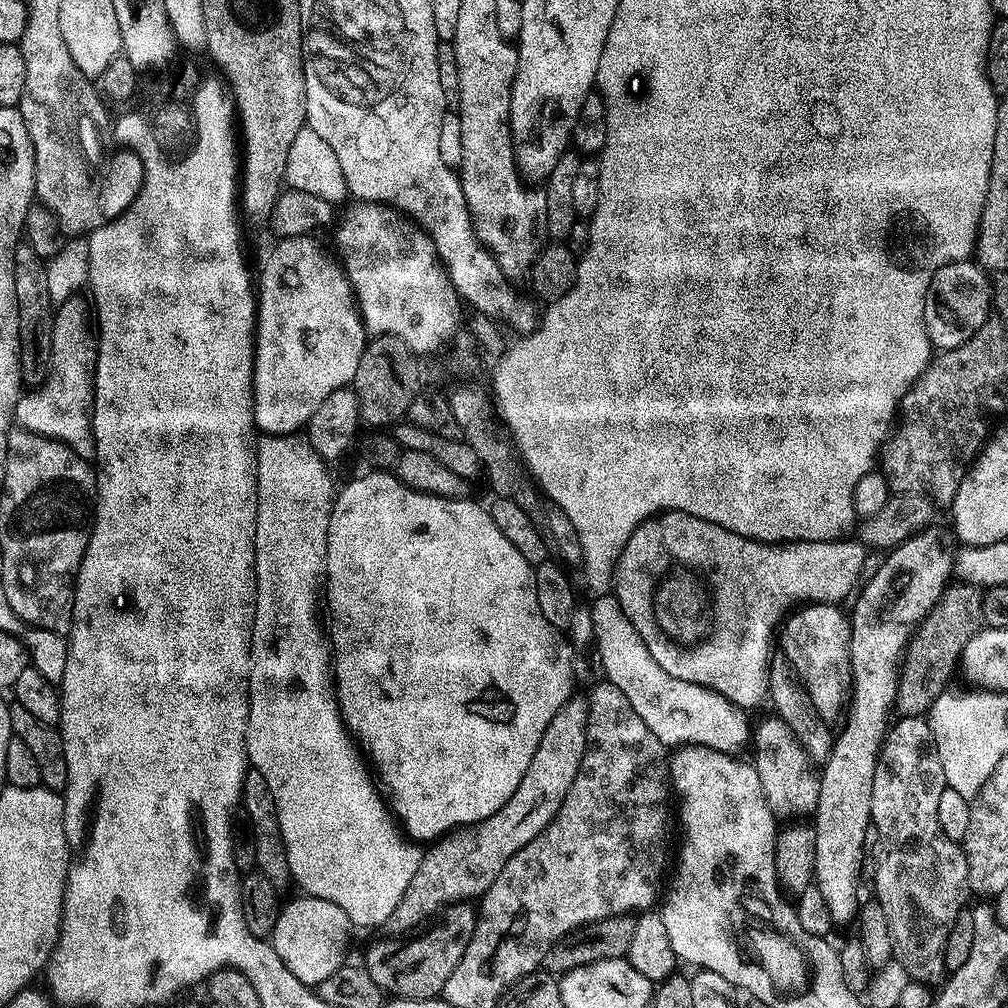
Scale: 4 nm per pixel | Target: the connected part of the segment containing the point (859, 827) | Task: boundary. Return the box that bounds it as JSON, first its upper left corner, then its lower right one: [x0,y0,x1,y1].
[814,526,954,922]

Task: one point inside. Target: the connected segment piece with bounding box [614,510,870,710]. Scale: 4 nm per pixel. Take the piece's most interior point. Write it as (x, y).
(704, 600)

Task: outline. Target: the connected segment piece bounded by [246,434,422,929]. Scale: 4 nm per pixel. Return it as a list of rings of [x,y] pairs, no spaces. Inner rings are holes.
[[[264,434],[264,435],[261,435],[261,436],[260,436],[260,437],[259,437],[259,440],[258,440],[258,443],[257,443],[257,446],[256,446],[256,477],[257,477],[257,478],[258,478],[258,522],[257,522],[257,523],[256,523],[256,617],[255,617],[255,618],[254,618],[254,626],[253,626],[253,627],[252,627],[252,665],[251,665],[251,666],[250,666],[250,678],[249,678],[249,679],[248,679],[248,729],[247,729],[247,730],[246,730],[246,750],[247,750],[247,751],[248,751],[248,763],[249,763],[249,765],[251,765],[251,767],[254,767],[254,768],[256,768],[256,769],[257,769],[257,770],[258,770],[258,774],[262,774],[262,775],[263,775],[263,776],[264,776],[264,777],[265,777],[265,778],[266,778],[266,786],[267,786],[267,787],[268,787],[268,789],[269,789],[269,790],[270,790],[270,794],[274,794],[274,802],[275,802],[275,803],[276,803],[276,813],[277,813],[277,814],[278,814],[278,826],[279,826],[279,827],[280,827],[280,829],[281,829],[281,830],[282,830],[282,838],[283,838],[283,839],[284,839],[284,845],[285,845],[285,846],[286,846],[286,858],[287,858],[287,859],[288,859],[288,871],[289,871],[289,873],[290,873],[290,876],[291,876],[291,879],[292,879],[292,880],[293,880],[293,881],[294,881],[294,880],[295,880],[295,879],[296,879],[296,880],[297,880],[297,882],[298,882],[298,883],[300,883],[300,884],[301,884],[301,886],[302,886],[302,887],[304,887],[304,888],[301,888],[301,889],[303,889],[303,891],[304,891],[304,892],[305,892],[305,893],[307,893],[307,895],[309,895],[309,896],[321,896],[321,897],[327,897],[327,898],[328,898],[328,900],[329,900],[329,901],[330,901],[330,902],[334,902],[334,904],[335,904],[335,905],[337,905],[337,906],[338,906],[338,907],[339,907],[339,909],[341,909],[341,910],[344,910],[344,911],[345,911],[345,912],[346,912],[346,915],[347,915],[347,917],[348,917],[348,918],[349,918],[349,920],[350,920],[350,922],[351,922],[351,923],[352,923],[352,925],[354,925],[354,926],[355,926],[355,927],[356,927],[356,928],[357,928],[357,929],[360,929],[360,928],[372,928],[372,927],[374,927],[374,926],[375,926],[375,924],[376,924],[376,920],[378,920],[378,919],[380,919],[380,921],[381,921],[381,920],[382,920],[382,919],[383,919],[383,918],[384,918],[384,917],[385,917],[385,914],[386,914],[386,907],[385,907],[385,908],[384,908],[384,896],[386,896],[386,895],[388,895],[388,894],[393,894],[393,896],[399,896],[399,895],[400,895],[400,894],[402,894],[402,893],[405,893],[405,892],[406,892],[406,886],[410,886],[410,878],[414,878],[414,874],[415,874],[415,873],[416,873],[416,871],[418,871],[418,869],[419,869],[419,868],[420,868],[420,862],[421,862],[421,859],[422,859],[422,856],[421,856],[421,853],[419,853],[419,854],[418,854],[418,853],[416,853],[416,852],[415,852],[415,850],[414,850],[414,849],[412,849],[412,848],[407,848],[407,846],[406,846],[406,845],[404,845],[404,844],[400,844],[400,842],[399,842],[399,840],[398,840],[398,839],[397,839],[397,838],[396,838],[396,834],[395,834],[395,832],[394,832],[394,831],[393,831],[393,830],[392,830],[392,826],[391,826],[391,824],[390,824],[390,822],[389,822],[389,820],[388,820],[388,818],[387,818],[387,816],[386,816],[386,815],[385,815],[385,814],[384,814],[384,810],[383,810],[383,808],[382,808],[382,806],[381,806],[381,804],[380,804],[380,802],[379,802],[379,800],[378,800],[378,799],[377,799],[377,798],[376,798],[376,794],[375,794],[375,792],[374,792],[374,791],[373,791],[373,790],[372,790],[372,788],[371,788],[371,786],[370,786],[370,785],[368,785],[368,778],[367,778],[367,776],[366,776],[366,775],[365,775],[365,774],[364,774],[364,770],[363,770],[363,768],[362,768],[362,767],[361,767],[361,766],[360,766],[360,762],[359,762],[359,760],[358,760],[358,756],[357,756],[357,754],[356,754],[356,753],[355,753],[355,752],[354,752],[354,750],[355,750],[355,751],[356,751],[356,748],[355,748],[355,745],[354,745],[354,744],[353,744],[353,743],[352,743],[352,742],[351,742],[351,741],[350,741],[350,738],[349,738],[349,735],[348,735],[348,732],[347,732],[347,729],[346,729],[346,728],[345,728],[345,726],[344,726],[344,720],[343,720],[343,719],[342,719],[342,717],[341,717],[341,716],[340,716],[340,706],[339,706],[339,704],[337,704],[337,702],[336,702],[336,690],[335,690],[335,687],[334,687],[334,677],[333,677],[333,675],[332,675],[332,657],[331,657],[331,655],[330,655],[330,644],[329,644],[329,641],[328,641],[328,640],[327,640],[327,639],[326,639],[326,632],[325,632],[325,629],[324,629],[324,628],[323,628],[323,627],[322,627],[322,620],[319,620],[319,618],[318,618],[318,617],[316,617],[316,594],[317,594],[317,598],[318,598],[318,593],[319,593],[319,592],[320,592],[320,591],[321,591],[321,588],[322,588],[322,577],[323,577],[323,576],[324,576],[324,563],[325,563],[325,562],[326,562],[326,554],[327,554],[327,553],[328,553],[328,527],[329,527],[329,526],[330,526],[330,514],[331,514],[331,513],[332,513],[332,501],[333,501],[333,500],[335,500],[335,498],[336,498],[336,494],[337,494],[337,491],[338,491],[338,488],[337,488],[337,485],[335,485],[335,486],[334,486],[334,485],[332,485],[332,476],[331,476],[331,474],[330,474],[330,473],[328,473],[328,468],[329,468],[329,465],[328,465],[328,464],[327,464],[327,463],[326,463],[326,462],[325,462],[325,461],[324,461],[324,459],[323,459],[323,458],[322,458],[322,457],[320,457],[320,455],[318,455],[318,453],[317,453],[317,452],[315,452],[315,450],[314,450],[314,449],[313,449],[313,448],[312,448],[312,441],[311,441],[311,440],[309,440],[309,439],[307,439],[307,438],[305,438],[305,437],[304,437],[304,436],[303,436],[303,435],[300,435],[300,434],[289,434],[289,435],[286,435],[286,436],[269,436],[269,435],[267,435],[267,434]]]

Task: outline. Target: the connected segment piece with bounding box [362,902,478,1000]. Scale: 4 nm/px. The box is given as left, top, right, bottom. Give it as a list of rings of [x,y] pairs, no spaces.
[[[471,903],[449,904],[439,913],[438,920],[441,920],[441,924],[428,929],[425,927],[416,934],[421,936],[413,935],[408,938],[413,940],[406,941],[397,952],[383,952],[380,948],[370,949],[368,957],[362,960],[363,967],[367,968],[370,978],[374,978],[374,982],[378,982],[378,986],[389,997],[437,999],[444,991],[446,978],[454,974],[454,966],[462,962],[462,954],[476,929],[477,915],[477,909]]]

